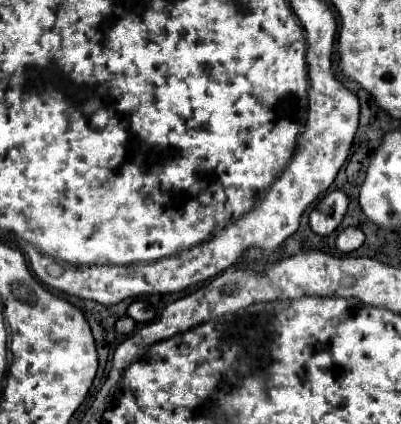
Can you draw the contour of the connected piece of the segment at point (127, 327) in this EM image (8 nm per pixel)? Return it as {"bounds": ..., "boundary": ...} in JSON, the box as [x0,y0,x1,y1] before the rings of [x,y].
{"bounds":[115,316,137,334],"boundary":[[[123,316],[121,320],[117,320],[117,324],[115,324],[115,330],[117,330],[117,334],[131,334],[133,330],[135,330],[135,326],[137,326],[137,322],[133,320],[133,318],[129,318],[129,316]]]}

